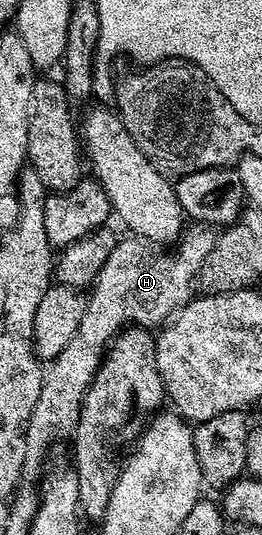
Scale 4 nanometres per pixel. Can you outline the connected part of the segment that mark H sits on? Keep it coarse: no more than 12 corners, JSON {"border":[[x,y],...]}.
{"border":[[116,242],[77,334],[46,365],[23,470],[72,435],[115,335],[190,302],[215,245]]}

